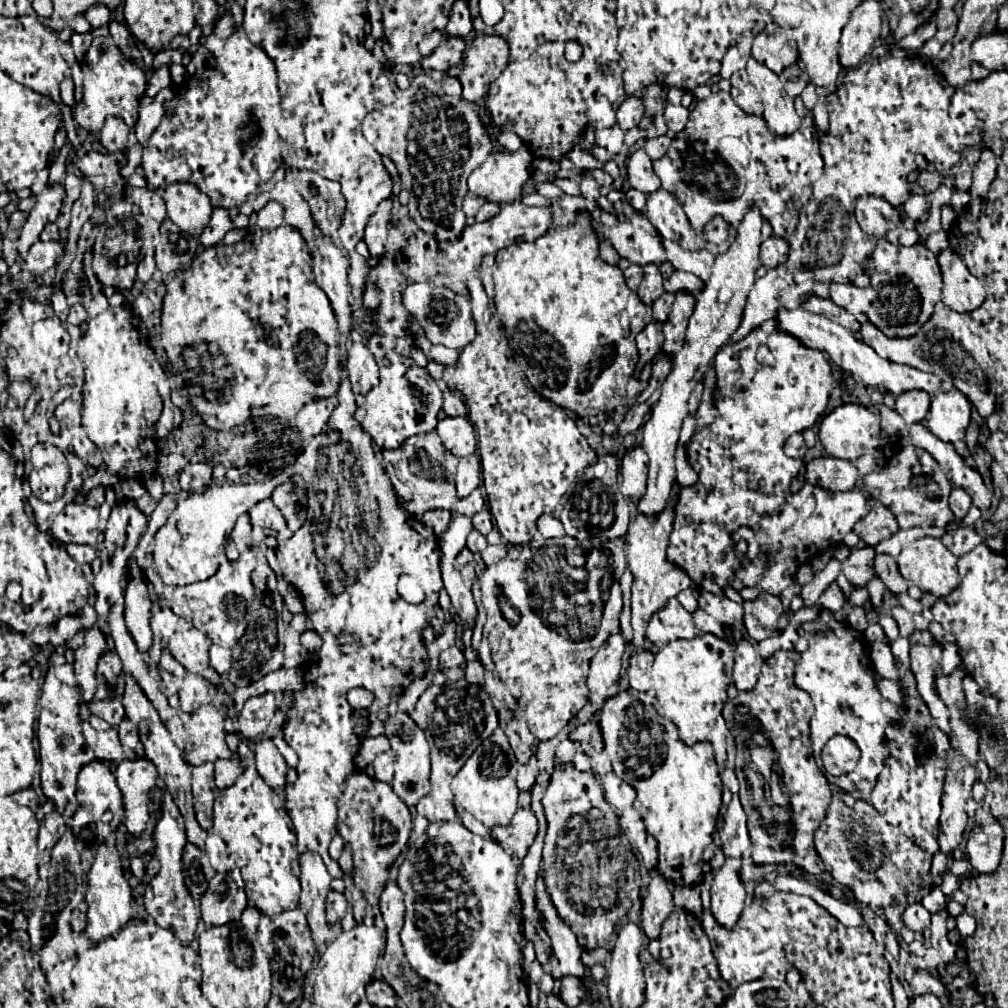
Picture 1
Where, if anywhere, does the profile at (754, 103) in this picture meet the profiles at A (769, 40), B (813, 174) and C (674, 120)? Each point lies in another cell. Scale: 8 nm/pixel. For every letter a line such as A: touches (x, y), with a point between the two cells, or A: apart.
A: apart
B: touches (740, 108)
C: apart

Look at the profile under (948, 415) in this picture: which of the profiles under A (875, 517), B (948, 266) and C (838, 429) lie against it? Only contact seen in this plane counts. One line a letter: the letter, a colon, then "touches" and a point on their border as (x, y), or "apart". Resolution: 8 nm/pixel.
A: apart
B: apart
C: apart

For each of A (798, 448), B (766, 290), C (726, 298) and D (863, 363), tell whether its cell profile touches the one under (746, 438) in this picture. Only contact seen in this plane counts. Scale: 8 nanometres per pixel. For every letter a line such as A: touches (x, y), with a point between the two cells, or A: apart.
A: touches (784, 450)
B: touches (750, 332)
C: touches (717, 351)
D: touches (803, 343)

